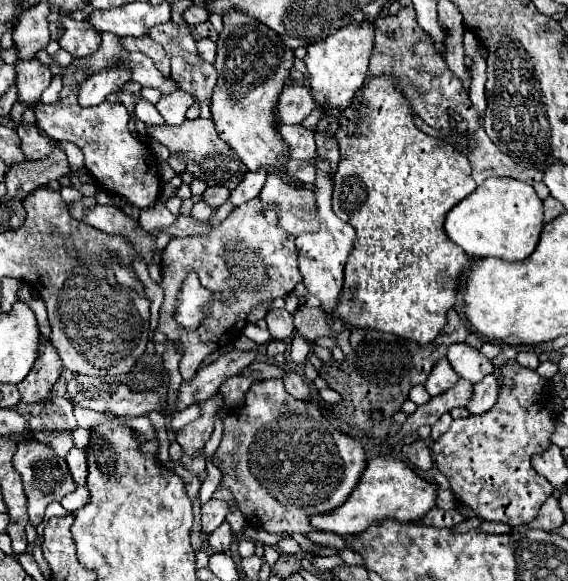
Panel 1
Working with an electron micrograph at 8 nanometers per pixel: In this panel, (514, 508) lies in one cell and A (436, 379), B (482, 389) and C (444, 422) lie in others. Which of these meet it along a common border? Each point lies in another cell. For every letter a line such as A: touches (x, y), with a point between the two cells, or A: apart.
A: apart
B: touches (490, 408)
C: touches (444, 432)

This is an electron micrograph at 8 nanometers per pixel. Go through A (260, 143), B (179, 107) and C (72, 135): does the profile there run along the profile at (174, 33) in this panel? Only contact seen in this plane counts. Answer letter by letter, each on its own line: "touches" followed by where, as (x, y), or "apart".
A: touches (216, 81)
B: touches (187, 92)
C: apart

